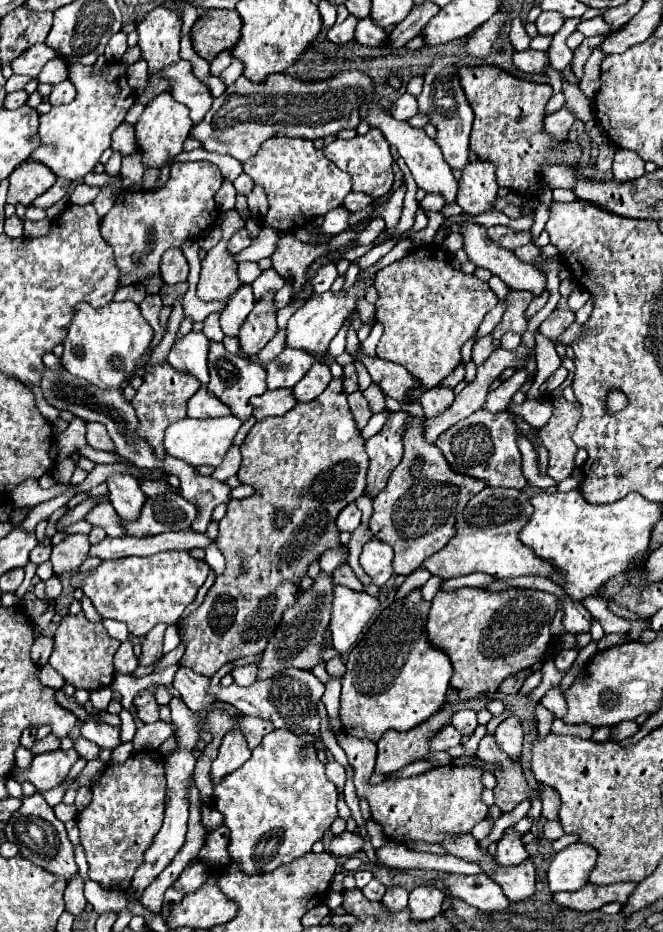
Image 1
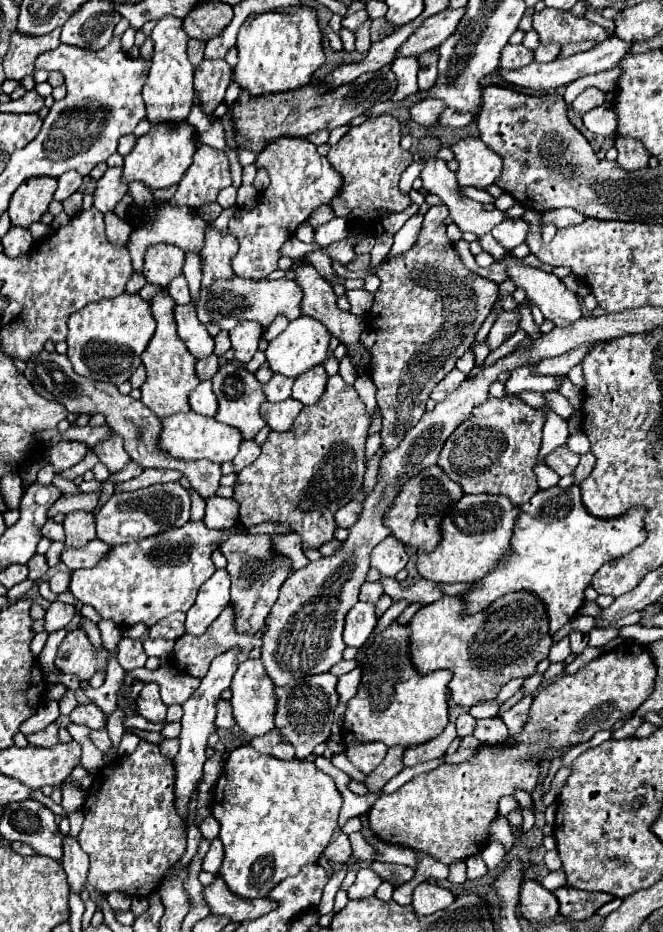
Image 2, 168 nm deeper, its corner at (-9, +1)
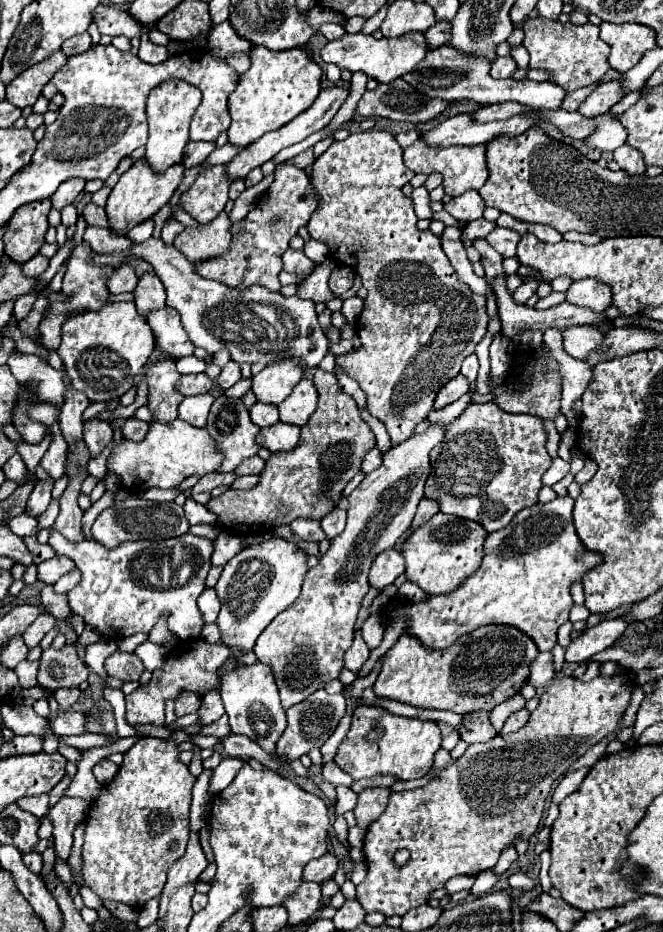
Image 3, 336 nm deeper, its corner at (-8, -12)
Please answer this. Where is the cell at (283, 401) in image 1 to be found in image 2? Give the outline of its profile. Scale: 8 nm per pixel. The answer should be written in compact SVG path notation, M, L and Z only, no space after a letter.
M285 399L281 403L269 403L265 401L261 405L261 417L265 419L265 423L273 429L273 431L289 431L293 427L295 417L299 415L299 411L303 409L303 405L295 399Z

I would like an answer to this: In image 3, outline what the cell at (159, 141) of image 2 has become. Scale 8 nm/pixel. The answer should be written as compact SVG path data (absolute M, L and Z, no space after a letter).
M140 158L132 164L132 168L128 172L124 172L118 180L118 184L112 188L108 204L106 204L106 214L110 220L110 228L116 234L128 234L128 230L148 218L152 218L166 202L170 202L170 198L174 196L174 192L178 190L180 182L184 180L184 164L178 162L176 166L168 168L166 172L156 172L150 168L150 164Z

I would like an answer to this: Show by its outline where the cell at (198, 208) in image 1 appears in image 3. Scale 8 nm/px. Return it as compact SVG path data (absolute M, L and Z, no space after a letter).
M224 164L202 168L194 184L180 196L178 206L194 220L206 224L214 220L228 202L230 178Z

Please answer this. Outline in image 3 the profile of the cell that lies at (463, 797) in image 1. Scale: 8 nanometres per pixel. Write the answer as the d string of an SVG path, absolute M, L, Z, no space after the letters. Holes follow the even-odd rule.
M622 670L614 676L598 676L590 682L572 676L554 678L554 684L540 696L538 708L530 714L524 728L508 736L496 736L486 744L472 744L452 766L444 768L432 782L410 792L392 792L384 814L374 820L364 838L364 854L368 860L368 876L358 886L358 900L366 912L382 912L386 916L402 916L410 908L428 902L432 890L442 888L452 876L488 870L496 864L500 850L514 844L516 836L530 838L544 812L544 802L550 786L564 776L564 772L594 744L618 730L618 724L636 690L634 672ZM406 848L410 860L406 866L396 868L392 856L396 850Z

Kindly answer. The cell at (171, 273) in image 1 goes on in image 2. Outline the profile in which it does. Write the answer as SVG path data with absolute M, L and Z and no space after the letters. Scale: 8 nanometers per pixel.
M151 245L145 251L143 275L147 283L167 287L167 283L181 273L183 251L175 245Z

